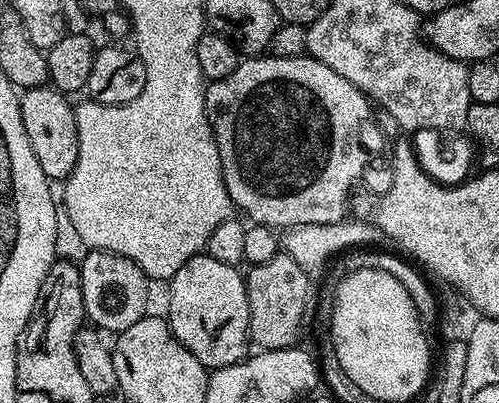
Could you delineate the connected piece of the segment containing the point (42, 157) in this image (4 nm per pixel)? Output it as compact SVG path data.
M43 86L25 89L18 101L24 134L28 134L28 142L32 142L32 154L36 154L40 170L44 170L47 180L51 182L64 182L72 174L72 170L76 170L78 135L74 117L75 105L66 100L69 99L57 88Z

